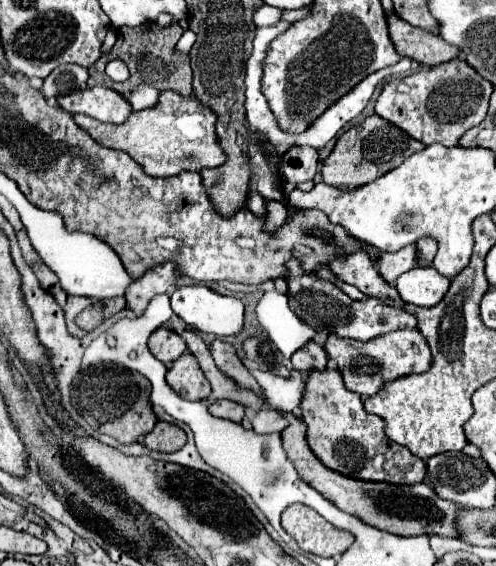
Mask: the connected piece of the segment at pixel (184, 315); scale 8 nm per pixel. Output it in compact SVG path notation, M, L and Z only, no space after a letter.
M201 284L179 286L171 294L171 308L183 322L187 322L187 326L193 326L201 332L229 336L229 334L237 334L243 328L243 302L239 298L233 298L233 296L217 294Z

